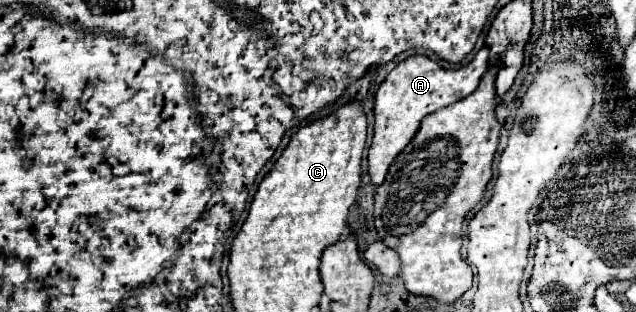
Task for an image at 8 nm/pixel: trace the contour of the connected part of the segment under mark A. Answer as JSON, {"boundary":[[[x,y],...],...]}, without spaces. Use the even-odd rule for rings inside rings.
{"boundary":[[[410,55],[388,73],[388,77],[382,81],[374,95],[376,123],[374,139],[368,151],[368,173],[374,185],[380,185],[384,181],[390,163],[410,143],[410,139],[420,127],[420,121],[426,115],[468,97],[478,87],[480,77],[486,69],[488,57],[474,57],[468,65],[460,69],[444,69],[426,55]]]}

